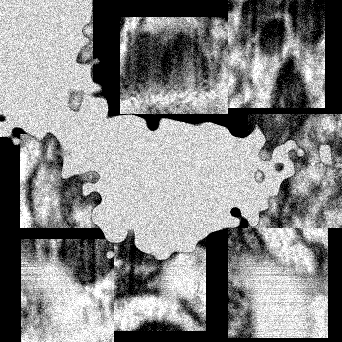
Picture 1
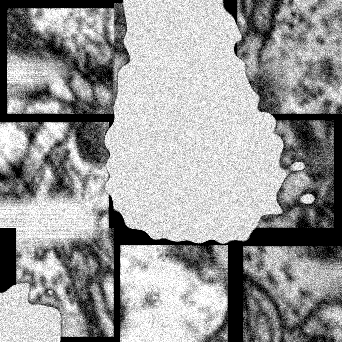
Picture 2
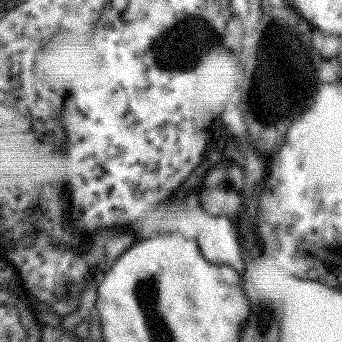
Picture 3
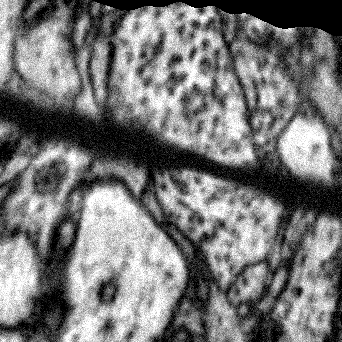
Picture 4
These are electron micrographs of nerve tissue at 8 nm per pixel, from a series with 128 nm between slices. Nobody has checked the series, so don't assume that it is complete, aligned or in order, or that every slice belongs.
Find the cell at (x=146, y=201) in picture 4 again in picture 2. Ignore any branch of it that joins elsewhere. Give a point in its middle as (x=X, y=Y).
(x=194, y=250)

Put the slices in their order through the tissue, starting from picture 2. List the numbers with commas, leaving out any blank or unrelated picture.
2, 4, 3, 1

